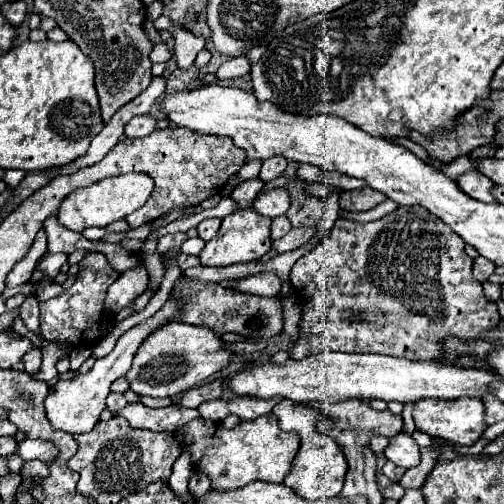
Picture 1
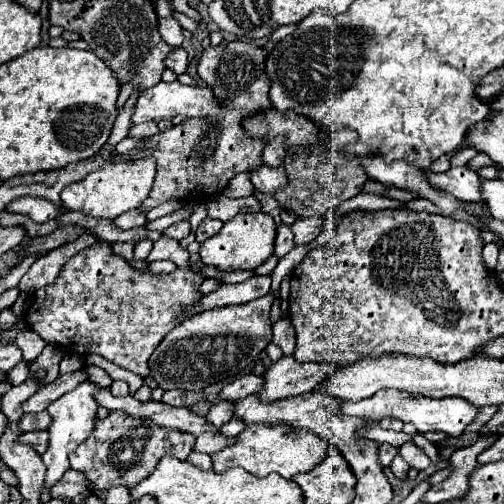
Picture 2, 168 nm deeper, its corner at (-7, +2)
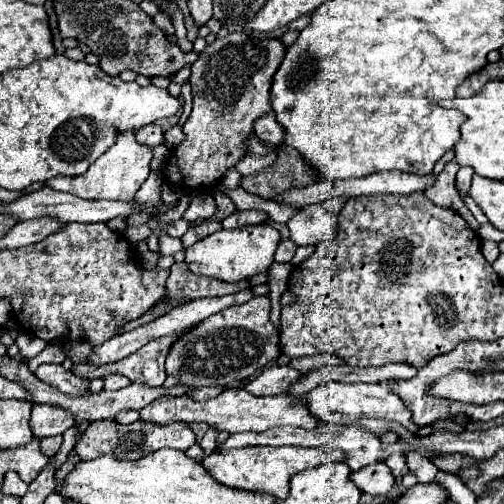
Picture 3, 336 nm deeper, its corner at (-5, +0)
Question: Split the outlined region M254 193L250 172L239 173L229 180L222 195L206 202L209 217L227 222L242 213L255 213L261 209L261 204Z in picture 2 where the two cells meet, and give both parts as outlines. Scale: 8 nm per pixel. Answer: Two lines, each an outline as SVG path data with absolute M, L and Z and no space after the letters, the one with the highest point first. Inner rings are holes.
M250 172L239 173L229 180L229 183L223 189L222 195L228 199L245 197L254 193L254 187L251 183Z
M253 194L235 199L219 195L216 199L206 202L206 205L209 217L224 222L242 213L255 213L261 209L261 204Z

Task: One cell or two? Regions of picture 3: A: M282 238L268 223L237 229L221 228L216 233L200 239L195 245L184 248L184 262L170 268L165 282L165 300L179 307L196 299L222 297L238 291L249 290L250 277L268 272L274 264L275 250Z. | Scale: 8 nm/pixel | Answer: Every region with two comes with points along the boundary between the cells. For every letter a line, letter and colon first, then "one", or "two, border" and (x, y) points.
A: two, border (185, 262), (185, 265), (195, 274), (219, 278), (227, 282), (246, 280)

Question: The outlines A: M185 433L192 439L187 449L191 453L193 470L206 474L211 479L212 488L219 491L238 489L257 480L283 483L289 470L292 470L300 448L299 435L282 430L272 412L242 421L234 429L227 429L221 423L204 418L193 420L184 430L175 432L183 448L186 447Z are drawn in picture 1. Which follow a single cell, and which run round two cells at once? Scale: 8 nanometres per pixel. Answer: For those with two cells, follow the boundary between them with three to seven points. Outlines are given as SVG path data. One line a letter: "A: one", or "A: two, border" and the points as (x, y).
A: one

